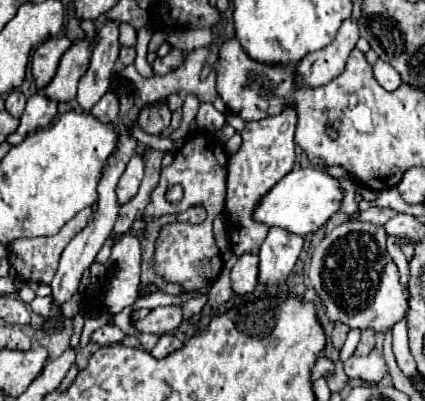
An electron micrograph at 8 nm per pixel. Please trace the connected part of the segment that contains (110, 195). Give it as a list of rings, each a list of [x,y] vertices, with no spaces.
[[[122,132],[122,134],[120,134],[120,140],[118,140],[118,148],[116,148],[116,152],[112,154],[112,158],[108,160],[108,166],[106,166],[106,170],[102,172],[102,180],[100,180],[100,184],[98,184],[98,196],[100,196],[100,198],[98,198],[98,202],[96,202],[96,214],[94,214],[94,218],[88,222],[88,226],[86,226],[80,234],[76,234],[76,236],[72,238],[72,242],[66,246],[66,250],[62,252],[62,258],[60,258],[56,276],[54,276],[52,284],[50,284],[54,304],[56,304],[60,310],[62,310],[62,306],[64,306],[64,302],[70,300],[72,294],[78,290],[78,284],[80,284],[80,280],[82,280],[84,270],[90,268],[90,264],[94,262],[96,254],[100,252],[100,248],[104,246],[104,242],[106,242],[106,240],[110,238],[110,234],[112,234],[114,222],[116,222],[116,218],[118,218],[118,208],[120,208],[118,202],[116,202],[116,192],[114,192],[114,190],[116,190],[116,182],[118,182],[120,174],[124,172],[124,168],[126,168],[130,156],[134,154],[134,150],[136,150],[136,140],[134,140],[132,136],[128,136],[128,132]]]

